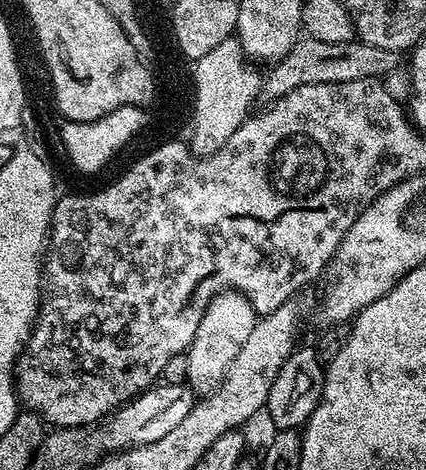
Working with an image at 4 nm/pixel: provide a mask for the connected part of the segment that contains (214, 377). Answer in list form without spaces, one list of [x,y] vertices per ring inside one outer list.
[[[229,288],[212,297],[198,324],[198,332],[194,332],[194,340],[186,351],[188,356],[186,382],[189,387],[192,385],[197,390],[197,395],[207,396],[224,383],[234,356],[238,356],[250,332],[254,332],[257,317],[258,310],[253,299],[241,291]]]

